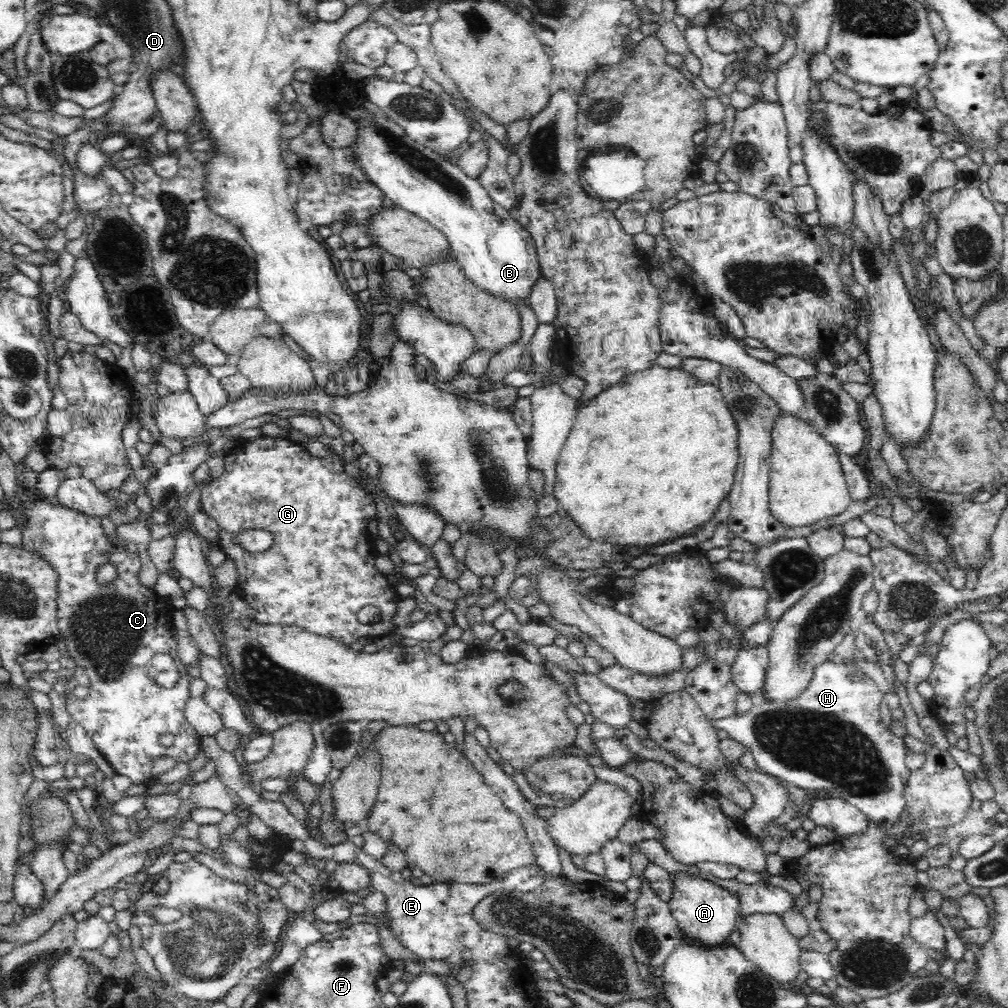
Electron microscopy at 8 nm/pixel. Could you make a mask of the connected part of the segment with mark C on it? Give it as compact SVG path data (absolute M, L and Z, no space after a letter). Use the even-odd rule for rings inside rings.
M37 500L37 501L33 501L32 503L21 502L21 504L18 504L18 508L14 508L14 510L11 511L11 506L10 506L9 510L10 510L11 514L13 514L14 517L18 516L18 524L17 524L16 528L22 530L22 542L20 544L20 547L24 548L28 552L35 552L36 556L43 556L43 559L46 560L47 563L50 564L56 570L56 573L59 575L56 615L58 615L57 624L59 627L58 639L62 638L62 642L56 642L56 644L58 646L60 646L61 651L65 656L72 658L78 666L81 666L84 669L85 675L90 679L89 693L88 693L88 696L86 699L80 700L78 698L75 698L72 694L72 691L65 694L66 695L65 707L66 707L66 710L68 711L68 714L70 714L70 716L71 716L71 718L73 718L74 722L78 722L78 724L81 724L85 728L87 735L93 740L94 746L100 751L100 754L104 755L104 758L106 758L106 760L110 763L110 766L112 766L115 773L127 776L128 778L130 778L130 780L132 781L133 784L147 786L147 785L149 785L149 782L152 782L154 780L154 775L152 773L152 760L156 760L156 758L160 758L160 756L171 756L172 758L176 759L177 762L187 762L188 763L189 760L192 760L194 758L194 756L196 756L196 753L198 752L199 747L201 746L199 734L196 732L196 729L194 729L194 727L192 727L192 725L190 725L189 720L186 718L186 715L185 715L185 704L186 704L186 701L191 697L190 696L190 689L188 689L190 675L188 675L188 670L186 669L186 666L184 666L184 663L182 663L182 661L180 661L180 657L178 657L178 651L177 651L178 644L177 644L176 639L174 639L173 608L169 608L169 605L165 603L163 598L161 598L158 595L158 593L156 593L156 591L154 591L152 588L146 587L146 586L142 585L142 583L140 583L138 574L141 571L142 562L140 562L139 554L130 553L130 548L127 548L127 546L122 547L122 544L114 544L114 540L110 540L110 532L107 532L106 528L102 527L100 517L90 517L90 516L82 515L79 512L74 512L74 510L72 510L72 509L68 509L68 508L65 508L64 506L59 505L59 504L55 504L53 502L50 502L50 500L49 501ZM102 564L112 564L116 569L116 578L114 581L110 582L110 584L100 584L100 582L98 582L98 580L97 580L98 568L100 568L102 566ZM162 734L172 734L172 736L174 736L174 742L171 746L164 746L160 743L160 736L162 736Z

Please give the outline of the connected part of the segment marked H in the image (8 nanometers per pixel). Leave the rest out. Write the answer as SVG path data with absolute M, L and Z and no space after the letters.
M826 661L814 670L814 676L806 690L795 700L755 701L746 716L738 718L709 719L718 729L726 730L729 736L752 750L757 766L765 774L788 780L791 785L804 790L838 790L840 799L859 808L869 819L891 831L903 808L903 795L911 771L907 768L908 747L904 737L891 733L882 723L880 702L884 693L866 672L852 662L843 664Z

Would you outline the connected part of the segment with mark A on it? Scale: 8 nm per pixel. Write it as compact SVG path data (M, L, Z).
M688 873L671 874L671 882L674 890L672 890L669 903L672 916L677 920L681 937L693 941L693 944L704 944L708 948L711 945L722 945L724 941L729 940L730 934L737 928L739 921L738 897L719 884Z

